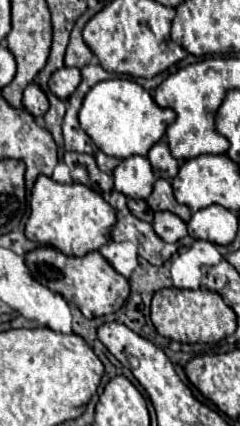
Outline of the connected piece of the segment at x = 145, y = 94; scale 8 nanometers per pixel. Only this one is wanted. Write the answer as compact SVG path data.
M114 78L98 82L84 98L80 108L80 126L92 138L92 142L108 156L128 158L134 154L146 156L146 152L162 140L166 128L176 120L172 108L160 108L148 90L134 80Z

